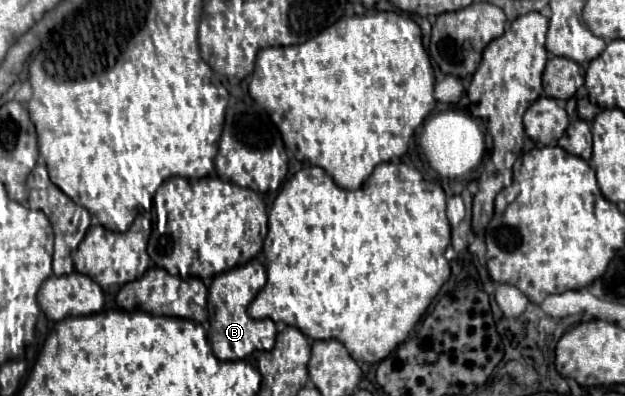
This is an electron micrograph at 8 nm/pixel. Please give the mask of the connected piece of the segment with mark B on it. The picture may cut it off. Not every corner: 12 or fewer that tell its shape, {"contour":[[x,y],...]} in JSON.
{"contour":[[258,259],[213,278],[208,337],[219,360],[270,351],[275,323],[246,307],[266,283]]}

